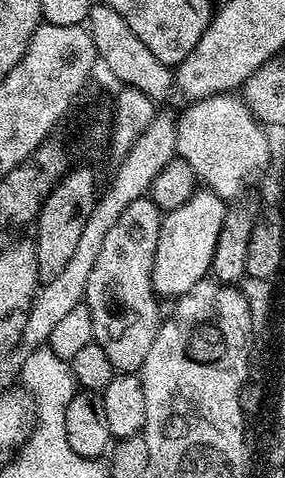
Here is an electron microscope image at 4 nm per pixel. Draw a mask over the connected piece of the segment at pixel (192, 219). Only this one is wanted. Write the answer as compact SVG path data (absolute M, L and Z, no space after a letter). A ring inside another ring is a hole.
M196 189L185 205L166 212L159 224L157 253L153 257L153 289L156 296L178 297L189 293L193 285L208 278L213 249L217 249L217 237L225 221L229 207L217 193L208 189Z

